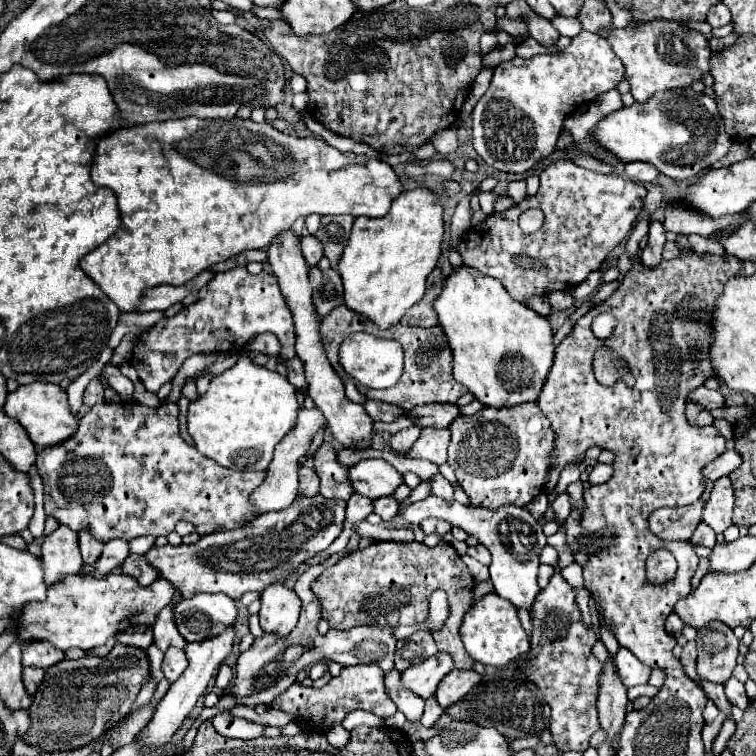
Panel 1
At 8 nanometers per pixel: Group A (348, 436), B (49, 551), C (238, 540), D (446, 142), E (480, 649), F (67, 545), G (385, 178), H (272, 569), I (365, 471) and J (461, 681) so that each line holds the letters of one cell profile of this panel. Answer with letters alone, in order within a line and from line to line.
A
B F
C H
D
E
G
I
J

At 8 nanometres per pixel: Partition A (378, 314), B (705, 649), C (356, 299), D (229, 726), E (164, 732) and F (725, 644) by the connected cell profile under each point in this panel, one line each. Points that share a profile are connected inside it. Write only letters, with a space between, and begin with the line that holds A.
A C
B F
D
E

